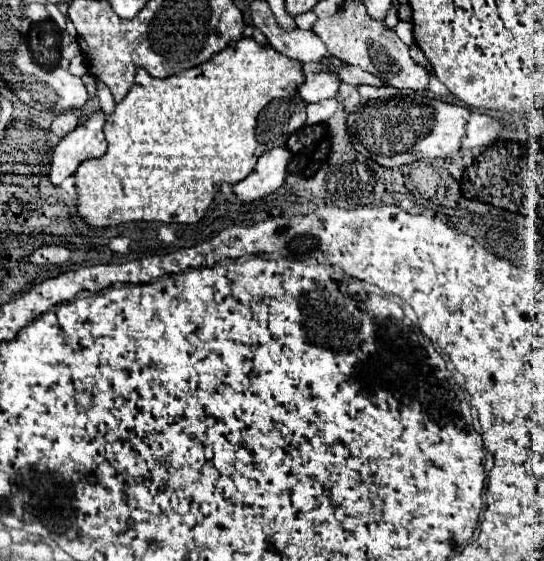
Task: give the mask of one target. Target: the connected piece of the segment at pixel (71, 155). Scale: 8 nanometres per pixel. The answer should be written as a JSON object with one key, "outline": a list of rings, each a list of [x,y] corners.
{"outline":[[[96,109],[84,121],[80,121],[74,131],[60,139],[60,143],[54,149],[50,169],[50,181],[54,185],[60,185],[68,175],[72,175],[82,161],[102,157],[106,153],[106,117],[108,115],[102,109]]]}

